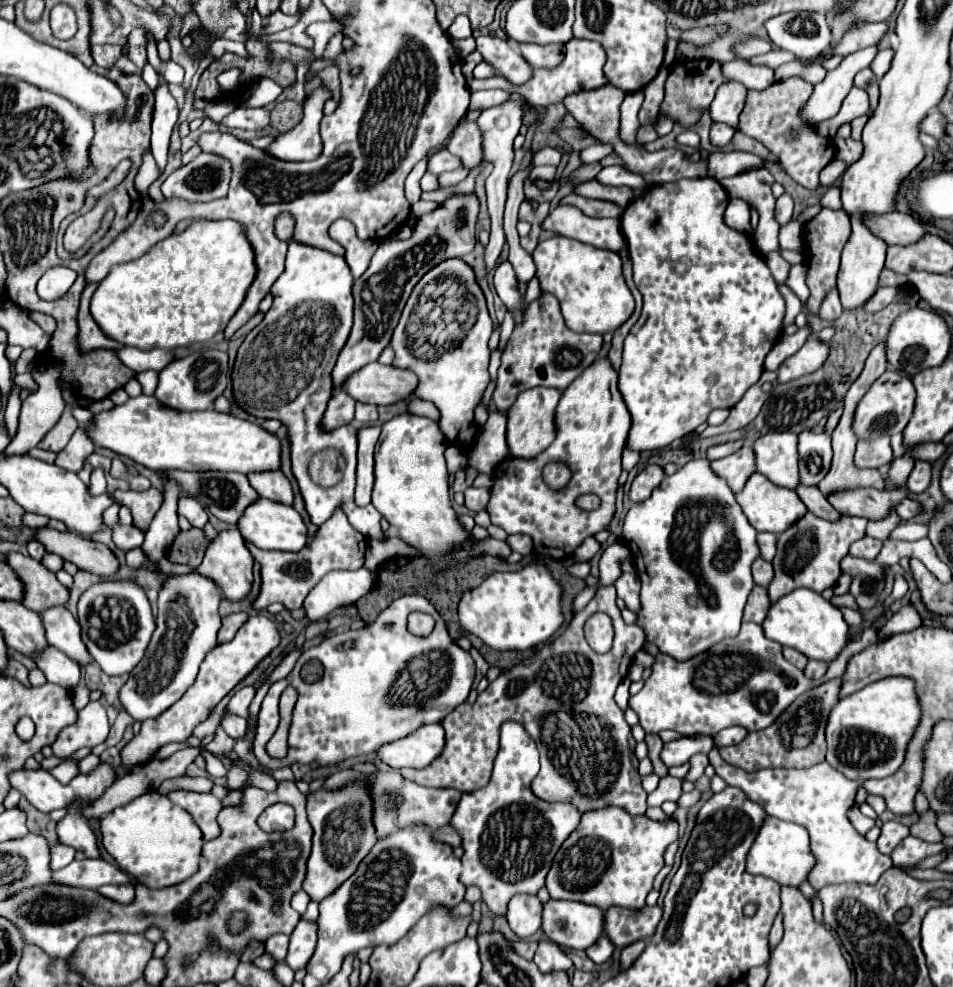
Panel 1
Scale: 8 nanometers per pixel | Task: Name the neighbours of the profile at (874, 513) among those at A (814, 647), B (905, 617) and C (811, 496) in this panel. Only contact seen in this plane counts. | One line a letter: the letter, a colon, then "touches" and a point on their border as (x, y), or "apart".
A: apart
B: apart
C: touches (833, 507)

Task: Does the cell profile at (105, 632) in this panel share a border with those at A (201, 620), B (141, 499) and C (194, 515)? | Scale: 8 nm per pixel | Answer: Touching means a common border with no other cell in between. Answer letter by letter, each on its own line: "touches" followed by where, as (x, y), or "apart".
A: touches (147, 645)
B: apart
C: apart

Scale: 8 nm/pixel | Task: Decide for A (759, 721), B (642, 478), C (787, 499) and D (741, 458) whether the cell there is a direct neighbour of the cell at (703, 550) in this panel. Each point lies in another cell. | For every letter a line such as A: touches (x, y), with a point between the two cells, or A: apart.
A: touches (701, 652)
B: touches (651, 493)
C: touches (745, 514)
D: touches (722, 478)

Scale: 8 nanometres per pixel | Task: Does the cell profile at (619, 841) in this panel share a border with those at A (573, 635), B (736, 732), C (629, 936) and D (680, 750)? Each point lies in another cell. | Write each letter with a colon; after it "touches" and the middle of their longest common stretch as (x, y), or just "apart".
A: touches (615, 806)
B: apart
C: touches (625, 907)
D: apart

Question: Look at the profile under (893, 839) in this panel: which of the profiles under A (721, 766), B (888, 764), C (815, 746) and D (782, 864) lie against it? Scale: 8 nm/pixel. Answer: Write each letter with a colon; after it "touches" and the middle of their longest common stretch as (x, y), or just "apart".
A: touches (881, 852)
B: apart
C: apart
D: apart

